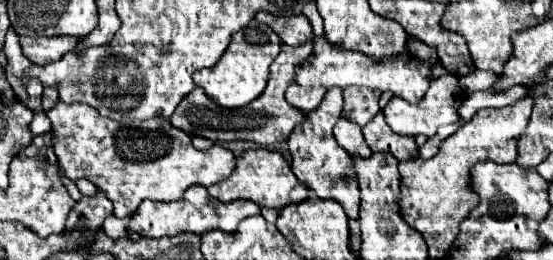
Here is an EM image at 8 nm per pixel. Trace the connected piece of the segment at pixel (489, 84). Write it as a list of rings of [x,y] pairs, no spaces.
[[[475,70],[473,74],[461,78],[461,86],[465,86],[465,90],[469,92],[477,92],[477,90],[489,90],[497,84],[499,76],[493,72],[483,72],[483,70]]]

